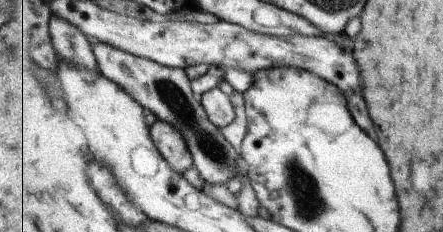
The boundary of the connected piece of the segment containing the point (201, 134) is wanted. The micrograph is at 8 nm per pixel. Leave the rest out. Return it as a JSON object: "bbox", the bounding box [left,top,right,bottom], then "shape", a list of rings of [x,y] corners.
{"bbox":[92,41,241,185],"shape":[[[102,41],[92,43],[92,49],[102,74],[127,90],[147,112],[155,115],[156,119],[180,129],[180,133],[187,138],[188,149],[192,151],[195,167],[203,181],[213,185],[224,184],[238,175],[241,151],[224,137],[220,127],[216,127],[208,119],[201,96],[192,89],[192,80],[188,77],[187,70],[160,65],[157,61],[134,55]]]}

